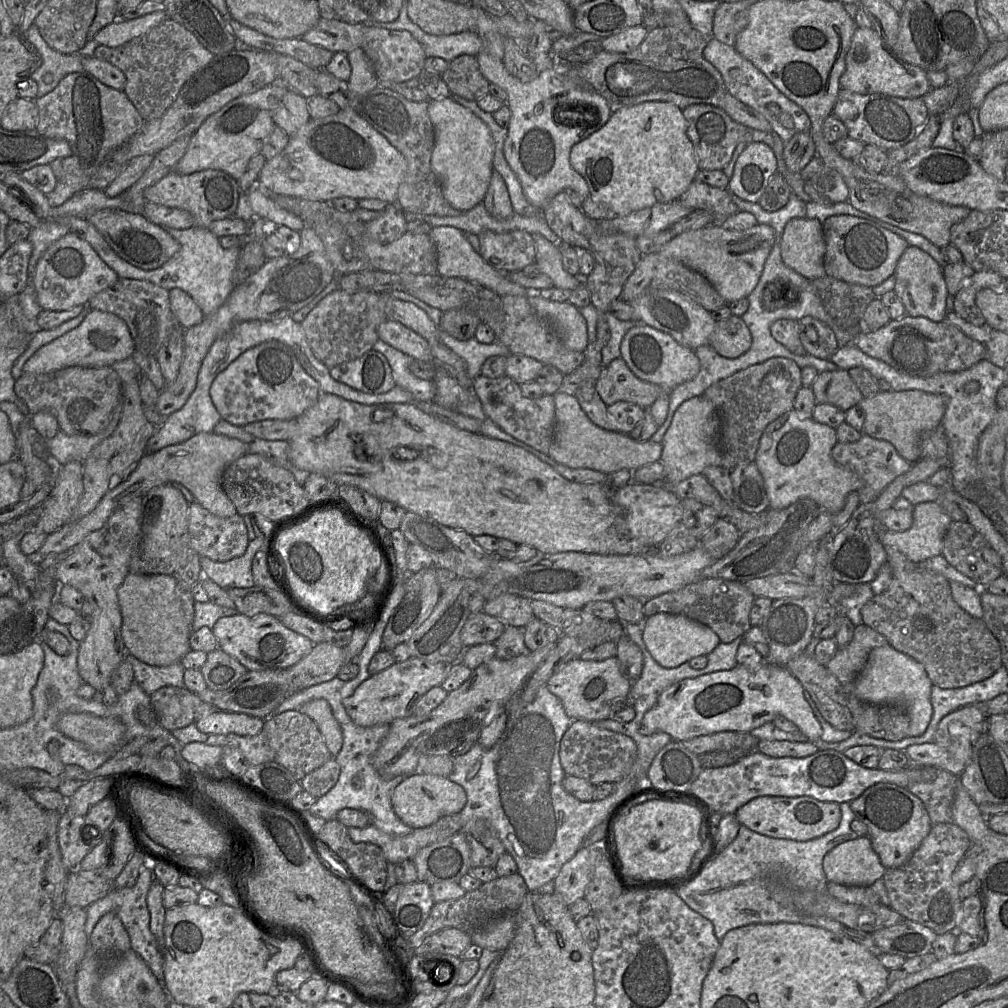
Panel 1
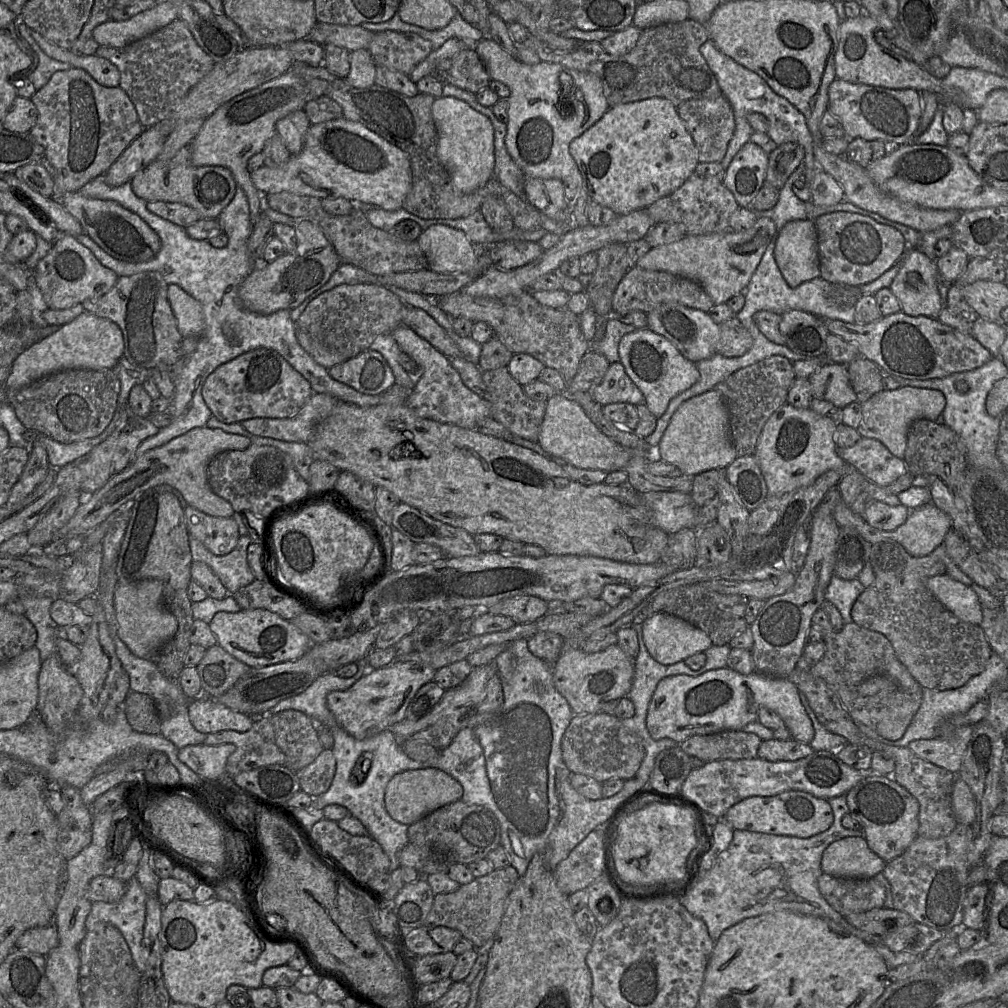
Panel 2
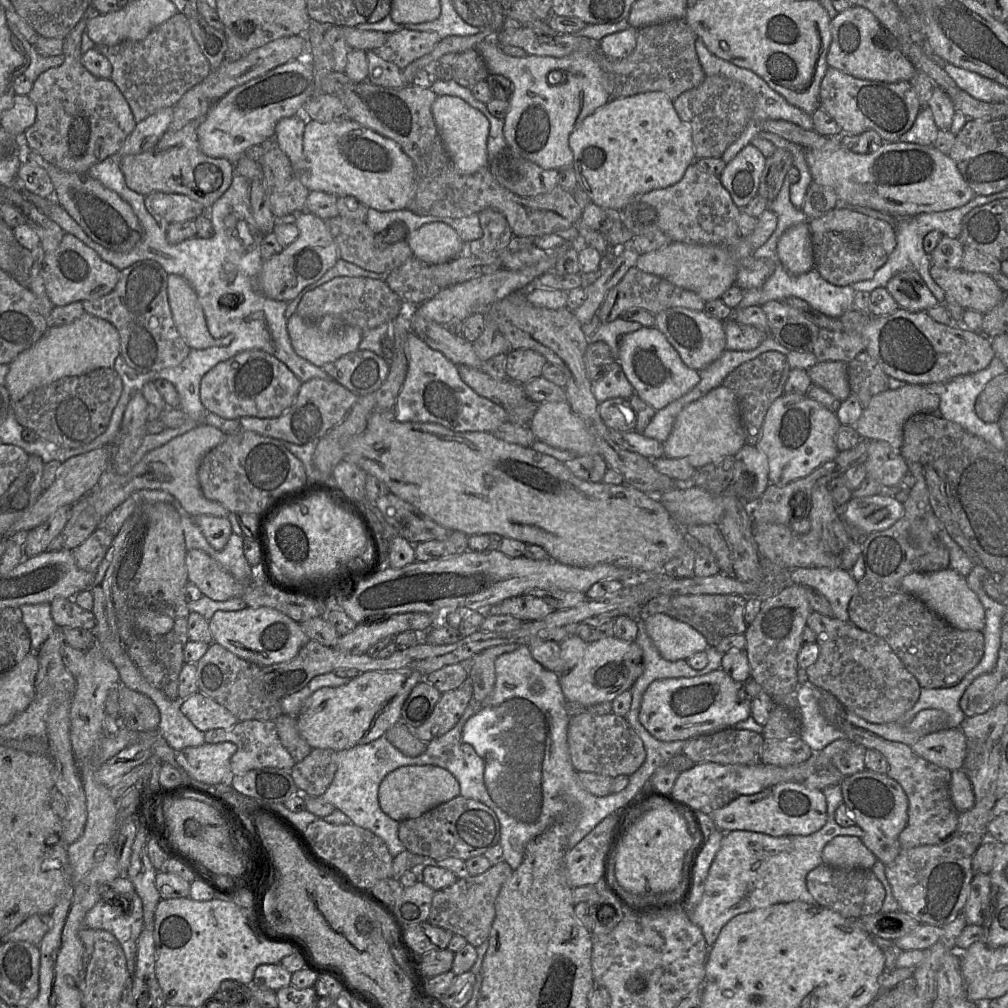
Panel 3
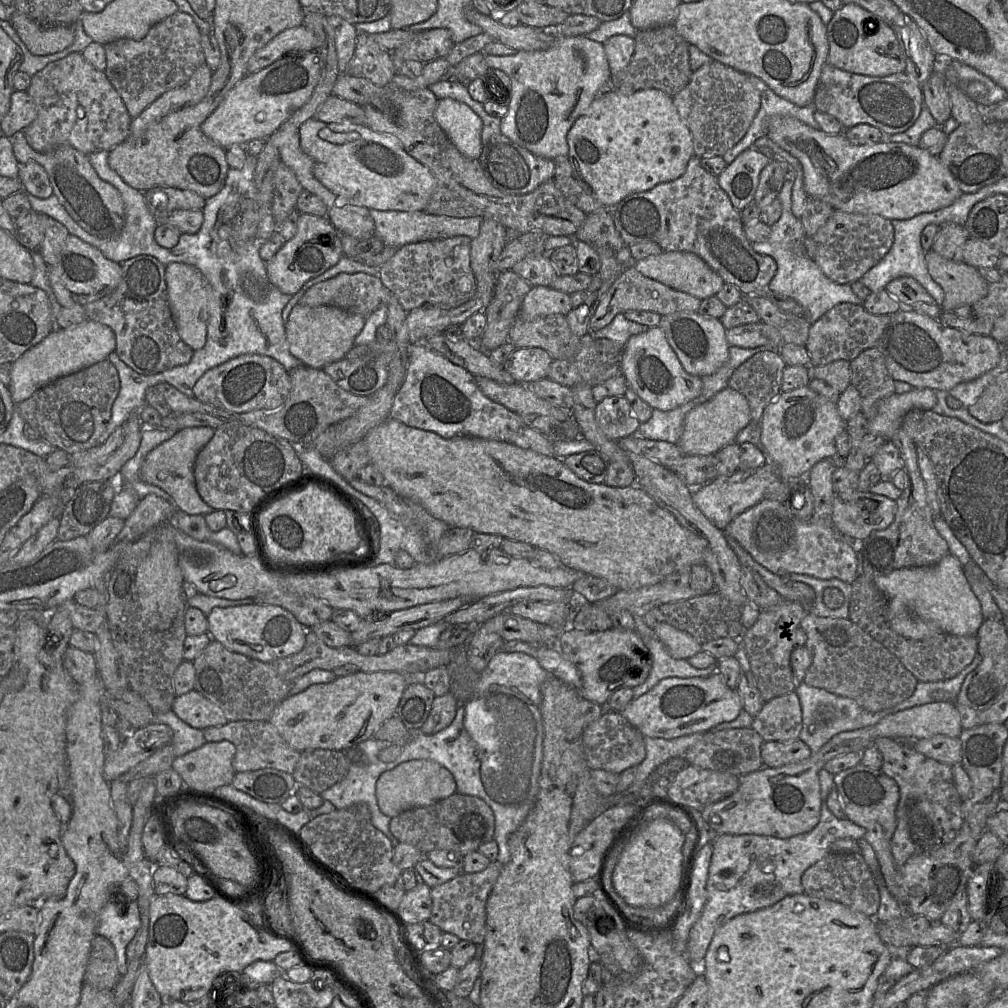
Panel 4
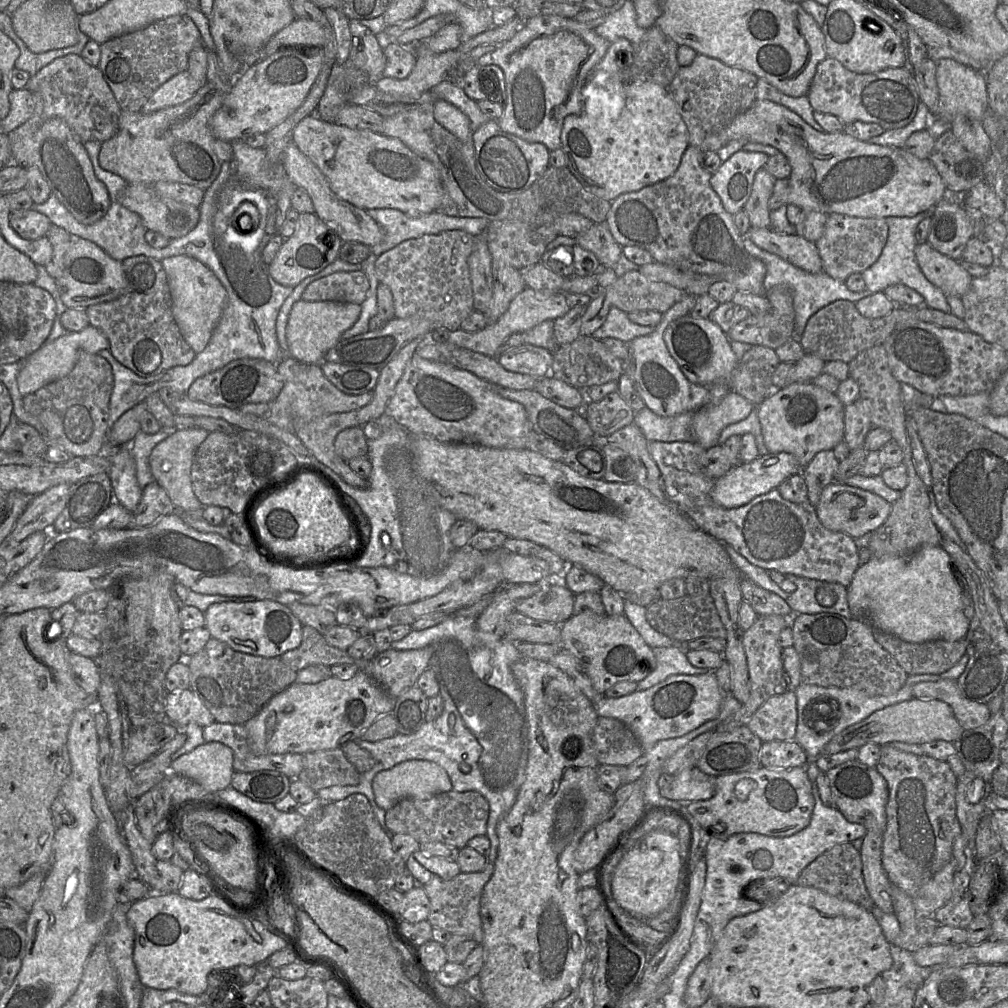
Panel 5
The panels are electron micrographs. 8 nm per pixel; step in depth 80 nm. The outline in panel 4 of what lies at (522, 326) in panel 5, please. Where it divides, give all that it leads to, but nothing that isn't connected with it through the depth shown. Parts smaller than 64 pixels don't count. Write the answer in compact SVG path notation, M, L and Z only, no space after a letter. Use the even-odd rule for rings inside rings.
M532 286L525 295L518 318L532 321L552 314L567 315L573 309L570 295L546 286Z

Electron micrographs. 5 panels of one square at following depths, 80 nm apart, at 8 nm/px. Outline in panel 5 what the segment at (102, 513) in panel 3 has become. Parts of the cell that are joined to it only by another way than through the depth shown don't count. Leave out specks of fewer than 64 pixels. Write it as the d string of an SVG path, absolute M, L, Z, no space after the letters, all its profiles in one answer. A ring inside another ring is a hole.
M198 427L171 430L170 435L159 442L149 456L149 466L155 481L164 488L171 502L179 511L194 511L204 508L193 492L191 467L197 448L208 434L207 430Z

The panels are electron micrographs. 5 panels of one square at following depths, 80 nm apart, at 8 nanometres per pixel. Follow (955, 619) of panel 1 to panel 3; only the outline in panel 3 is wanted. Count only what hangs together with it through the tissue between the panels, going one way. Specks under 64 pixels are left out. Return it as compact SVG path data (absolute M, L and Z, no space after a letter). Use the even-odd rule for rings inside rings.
M918 462L907 463L907 465L914 483L909 488L908 498L902 503L903 516L890 528L872 532L863 541L861 555L864 559L865 574L857 582L855 593L849 602L849 621L858 628L884 639L906 669L918 680L921 688L949 688L957 685L980 662L985 648L984 635L981 631L960 630L951 626L921 599L902 589L902 580L908 574L931 573L949 567L949 550L938 536L933 536L931 540L922 539L918 543L914 543L910 537L912 525L923 518L931 506L923 475L923 465Z

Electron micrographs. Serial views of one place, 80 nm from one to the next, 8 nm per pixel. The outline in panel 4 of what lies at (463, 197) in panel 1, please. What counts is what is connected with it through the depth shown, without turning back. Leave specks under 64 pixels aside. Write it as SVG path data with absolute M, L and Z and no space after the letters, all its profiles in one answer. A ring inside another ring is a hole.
M451 98L440 99L436 104L435 119L464 156L479 158L483 123L468 105Z

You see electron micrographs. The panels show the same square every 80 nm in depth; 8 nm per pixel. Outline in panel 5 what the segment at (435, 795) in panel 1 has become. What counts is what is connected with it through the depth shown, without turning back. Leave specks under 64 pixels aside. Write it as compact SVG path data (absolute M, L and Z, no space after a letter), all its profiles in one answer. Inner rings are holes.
M414 759L377 773L372 781L372 789L377 805L386 811L404 798L425 800L436 794L451 791L453 787L449 775L442 766L433 761Z

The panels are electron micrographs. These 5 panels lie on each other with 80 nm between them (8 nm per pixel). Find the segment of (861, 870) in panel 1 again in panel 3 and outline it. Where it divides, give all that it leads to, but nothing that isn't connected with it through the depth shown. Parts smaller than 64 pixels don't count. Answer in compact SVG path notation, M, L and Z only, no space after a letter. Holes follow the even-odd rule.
M837 836L822 851L823 863L837 868L871 869L878 860L857 836Z

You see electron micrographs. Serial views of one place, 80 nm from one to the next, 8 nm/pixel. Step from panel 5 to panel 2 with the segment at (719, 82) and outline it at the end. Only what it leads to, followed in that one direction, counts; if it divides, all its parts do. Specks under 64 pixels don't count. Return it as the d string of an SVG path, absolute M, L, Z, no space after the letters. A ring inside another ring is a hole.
M720 95L713 99L687 100L677 106L677 111L694 140L698 161L721 163L736 128L732 106L726 97Z

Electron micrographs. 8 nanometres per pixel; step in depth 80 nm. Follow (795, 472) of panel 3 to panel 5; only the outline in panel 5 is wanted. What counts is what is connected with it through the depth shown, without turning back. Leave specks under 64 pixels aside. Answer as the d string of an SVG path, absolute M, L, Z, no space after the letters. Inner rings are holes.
M796 382L782 389L774 389L758 407L758 419L768 453L787 452L793 455L803 469L823 450L834 450L844 437L844 406L838 396L812 382Z

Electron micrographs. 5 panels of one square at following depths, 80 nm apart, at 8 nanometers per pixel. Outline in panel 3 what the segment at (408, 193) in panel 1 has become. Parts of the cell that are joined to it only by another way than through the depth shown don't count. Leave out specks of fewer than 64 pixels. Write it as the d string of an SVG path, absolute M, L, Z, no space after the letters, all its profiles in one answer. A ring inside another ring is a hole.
M365 81L365 82L359 83L359 84L353 84L352 87L343 88L342 93L337 93L337 94L332 94L332 95L338 96L342 100L344 105L347 107L347 110L348 110L348 113L349 113L349 116L350 116L351 120L353 120L355 122L358 122L361 125L363 125L363 126L365 126L365 127L383 135L383 136L393 140L412 159L412 161L414 163L414 167L415 167L415 194L414 194L414 197L413 197L408 209L411 210L412 212L418 214L418 215L462 218L462 217L467 217L467 216L470 216L470 215L473 215L473 214L478 214L486 208L492 208L492 209L495 209L495 210L499 211L500 213L502 213L506 217L514 236L518 236L518 237L539 237L539 236L546 235L546 234L555 234L559 230L568 229L571 226L574 226L575 223L578 220L580 220L580 218L582 216L583 209L579 206L579 204L575 200L573 193L565 191L560 185L557 185L549 193L540 194L540 195L531 196L531 197L522 197L522 196L519 196L519 195L511 192L510 190L502 187L496 181L494 176L491 174L488 167L482 168L482 169L478 170L477 172L475 172L473 174L462 174L462 173L460 173L455 168L448 152L446 151L445 146L444 146L443 141L442 141L442 138L441 138L441 135L439 133L439 130L438 130L438 128L435 124L435 121L434 121L434 118L433 118L433 115L432 115L432 105L433 105L434 101L436 100L436 98L438 96L430 88L423 88L423 87L420 87L420 86L416 86L414 84L408 84L405 87L400 88L400 89L398 89L398 88L386 88L386 87L382 87L382 86L372 84L369 81Z

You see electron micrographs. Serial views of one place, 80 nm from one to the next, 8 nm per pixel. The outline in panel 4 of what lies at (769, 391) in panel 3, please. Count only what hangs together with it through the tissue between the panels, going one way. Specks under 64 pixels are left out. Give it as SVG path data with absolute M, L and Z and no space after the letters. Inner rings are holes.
M766 350L746 360L731 375L728 386L747 399L751 422L761 423L765 407L781 394L785 367L779 353Z

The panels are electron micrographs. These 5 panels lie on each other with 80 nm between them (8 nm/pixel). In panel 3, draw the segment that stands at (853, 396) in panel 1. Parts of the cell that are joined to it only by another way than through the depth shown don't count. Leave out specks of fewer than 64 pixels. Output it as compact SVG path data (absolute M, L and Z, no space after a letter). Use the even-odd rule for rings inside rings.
M843 361L817 363L808 370L812 385L822 387L840 402L845 401L852 393L847 366Z

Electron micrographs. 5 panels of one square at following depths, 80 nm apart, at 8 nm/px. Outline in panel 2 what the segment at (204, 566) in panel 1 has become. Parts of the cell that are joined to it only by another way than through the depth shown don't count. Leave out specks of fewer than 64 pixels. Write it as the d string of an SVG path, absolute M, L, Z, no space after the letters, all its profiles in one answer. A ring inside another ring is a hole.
M240 536L237 546L229 554L217 556L199 540L189 537L193 561L207 564L229 593L235 593L255 580L247 562L247 548L252 542L249 536Z

